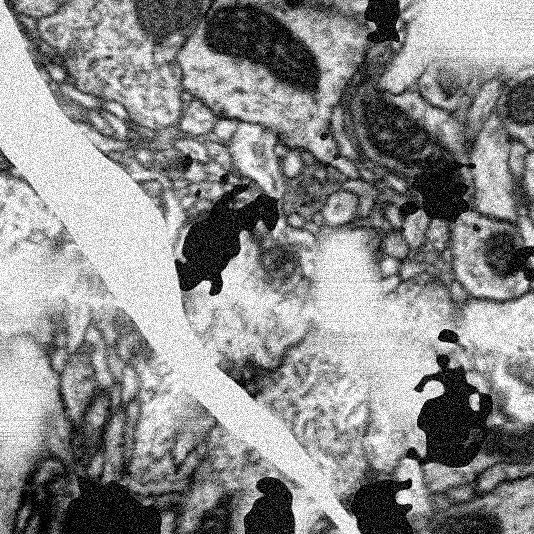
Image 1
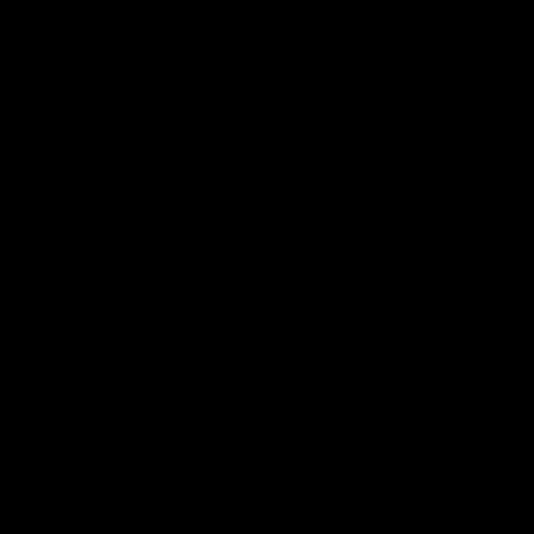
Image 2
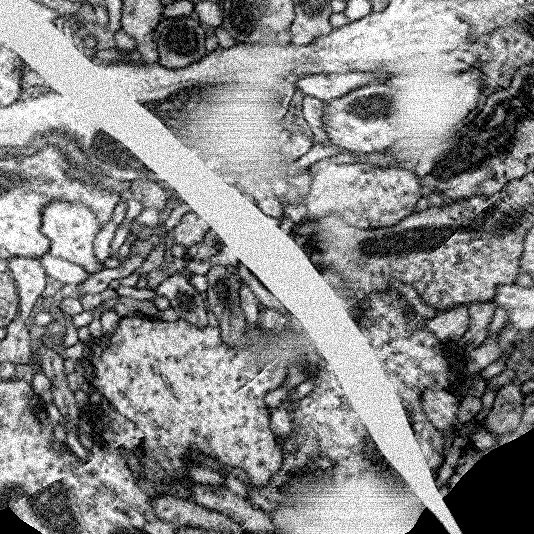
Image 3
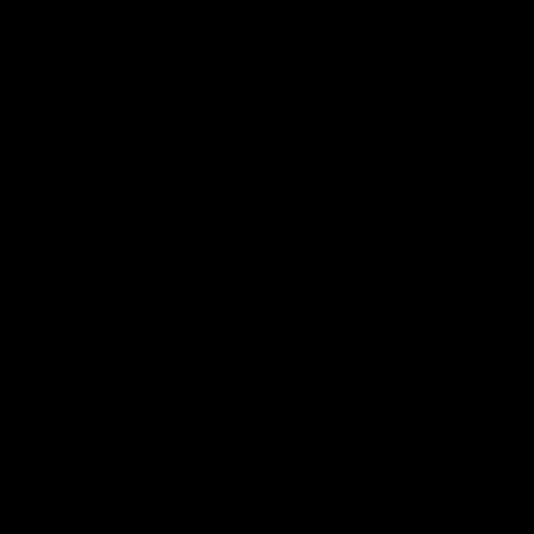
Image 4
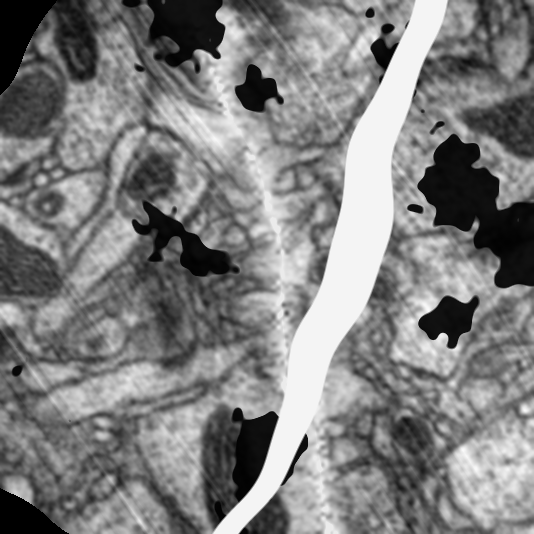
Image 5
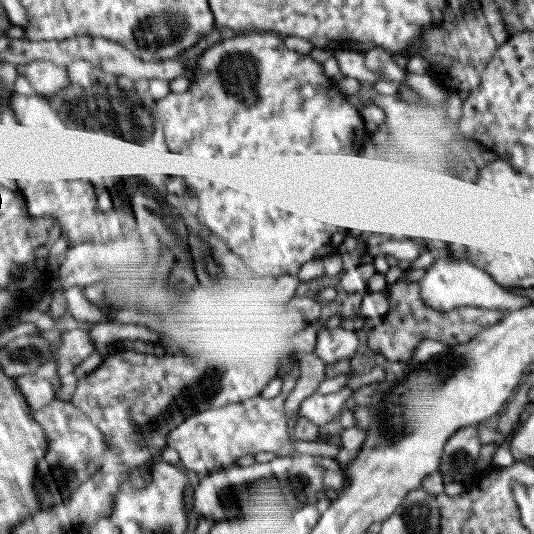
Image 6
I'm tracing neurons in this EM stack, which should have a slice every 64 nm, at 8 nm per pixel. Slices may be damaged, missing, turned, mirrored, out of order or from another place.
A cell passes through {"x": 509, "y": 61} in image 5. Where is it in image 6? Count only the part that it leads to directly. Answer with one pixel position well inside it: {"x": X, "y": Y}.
{"x": 82, "y": 266}

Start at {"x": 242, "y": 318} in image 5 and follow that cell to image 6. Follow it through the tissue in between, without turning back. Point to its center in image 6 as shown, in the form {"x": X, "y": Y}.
{"x": 334, "y": 345}

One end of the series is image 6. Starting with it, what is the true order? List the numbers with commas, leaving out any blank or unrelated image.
6, 3, 1, 5

